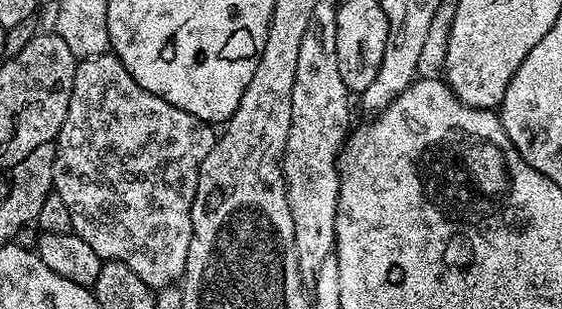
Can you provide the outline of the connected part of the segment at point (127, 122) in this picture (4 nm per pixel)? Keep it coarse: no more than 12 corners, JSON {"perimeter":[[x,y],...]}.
{"perimeter":[[79,59],[54,193],[152,290],[190,252],[209,123]]}

